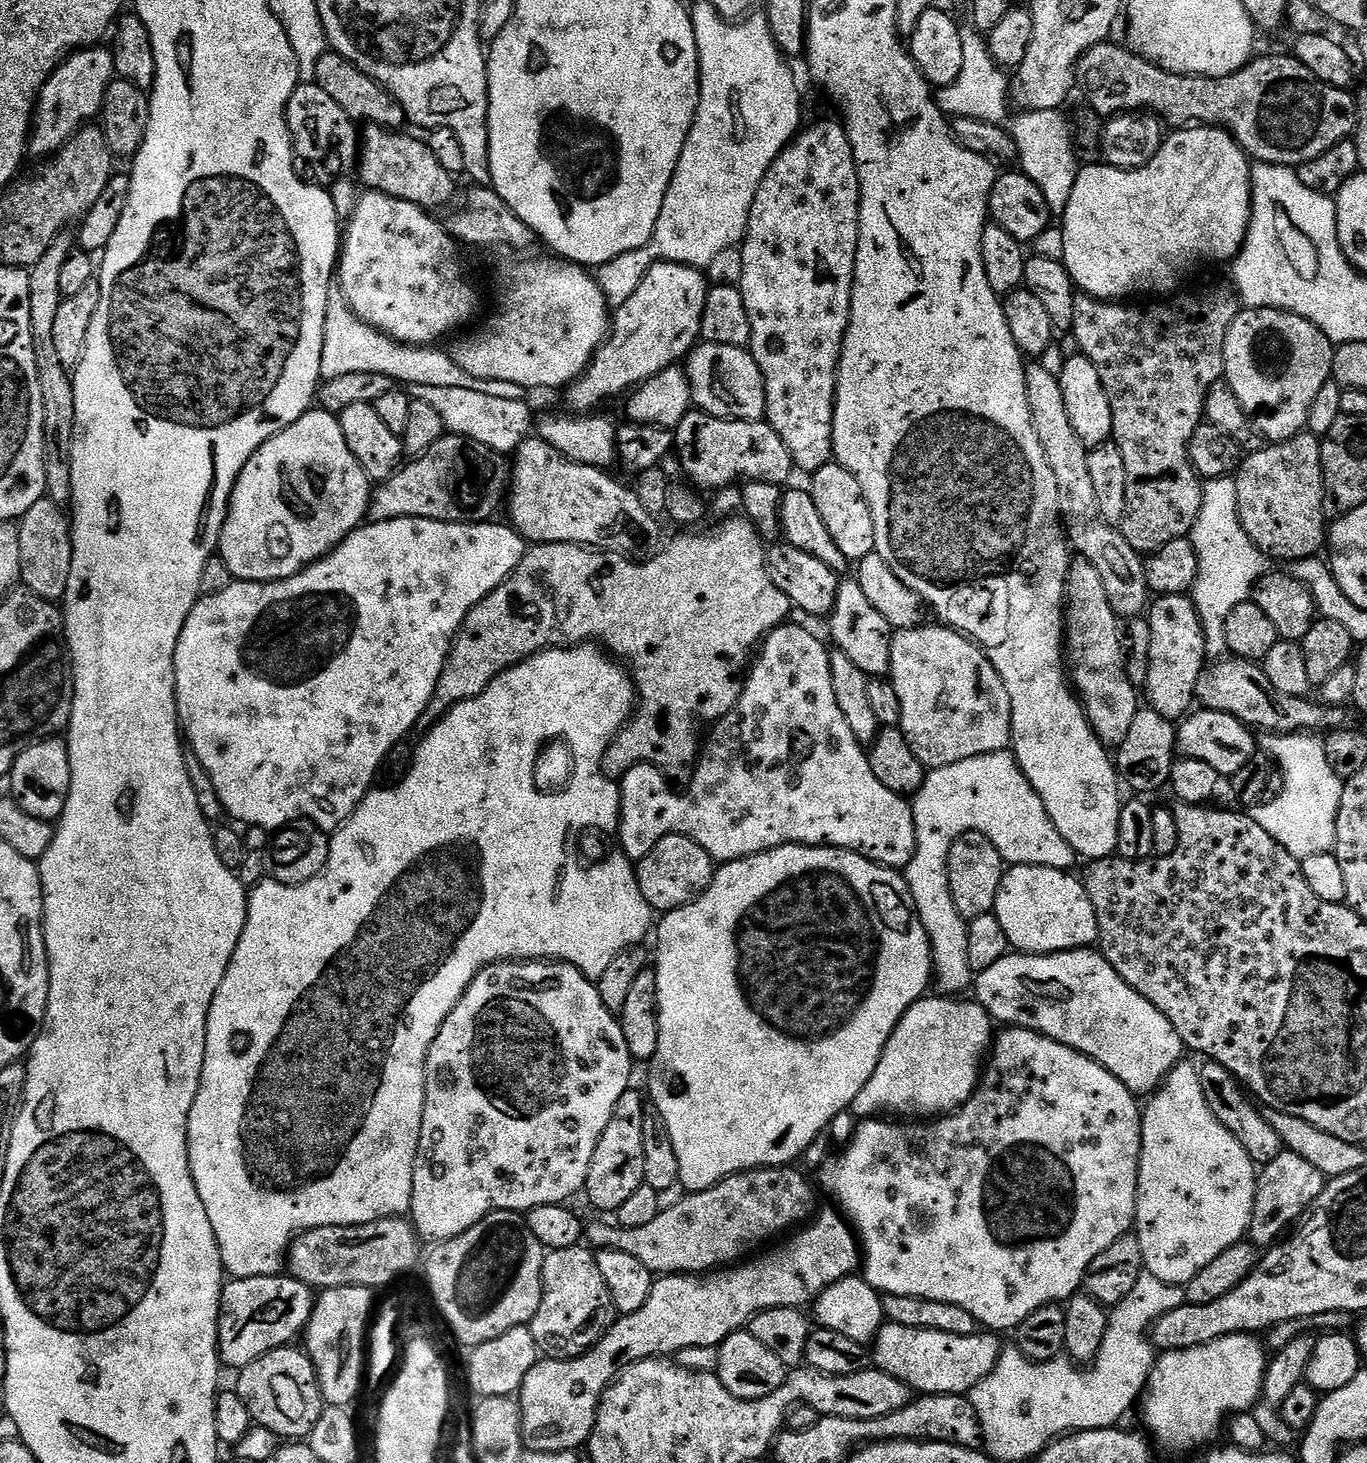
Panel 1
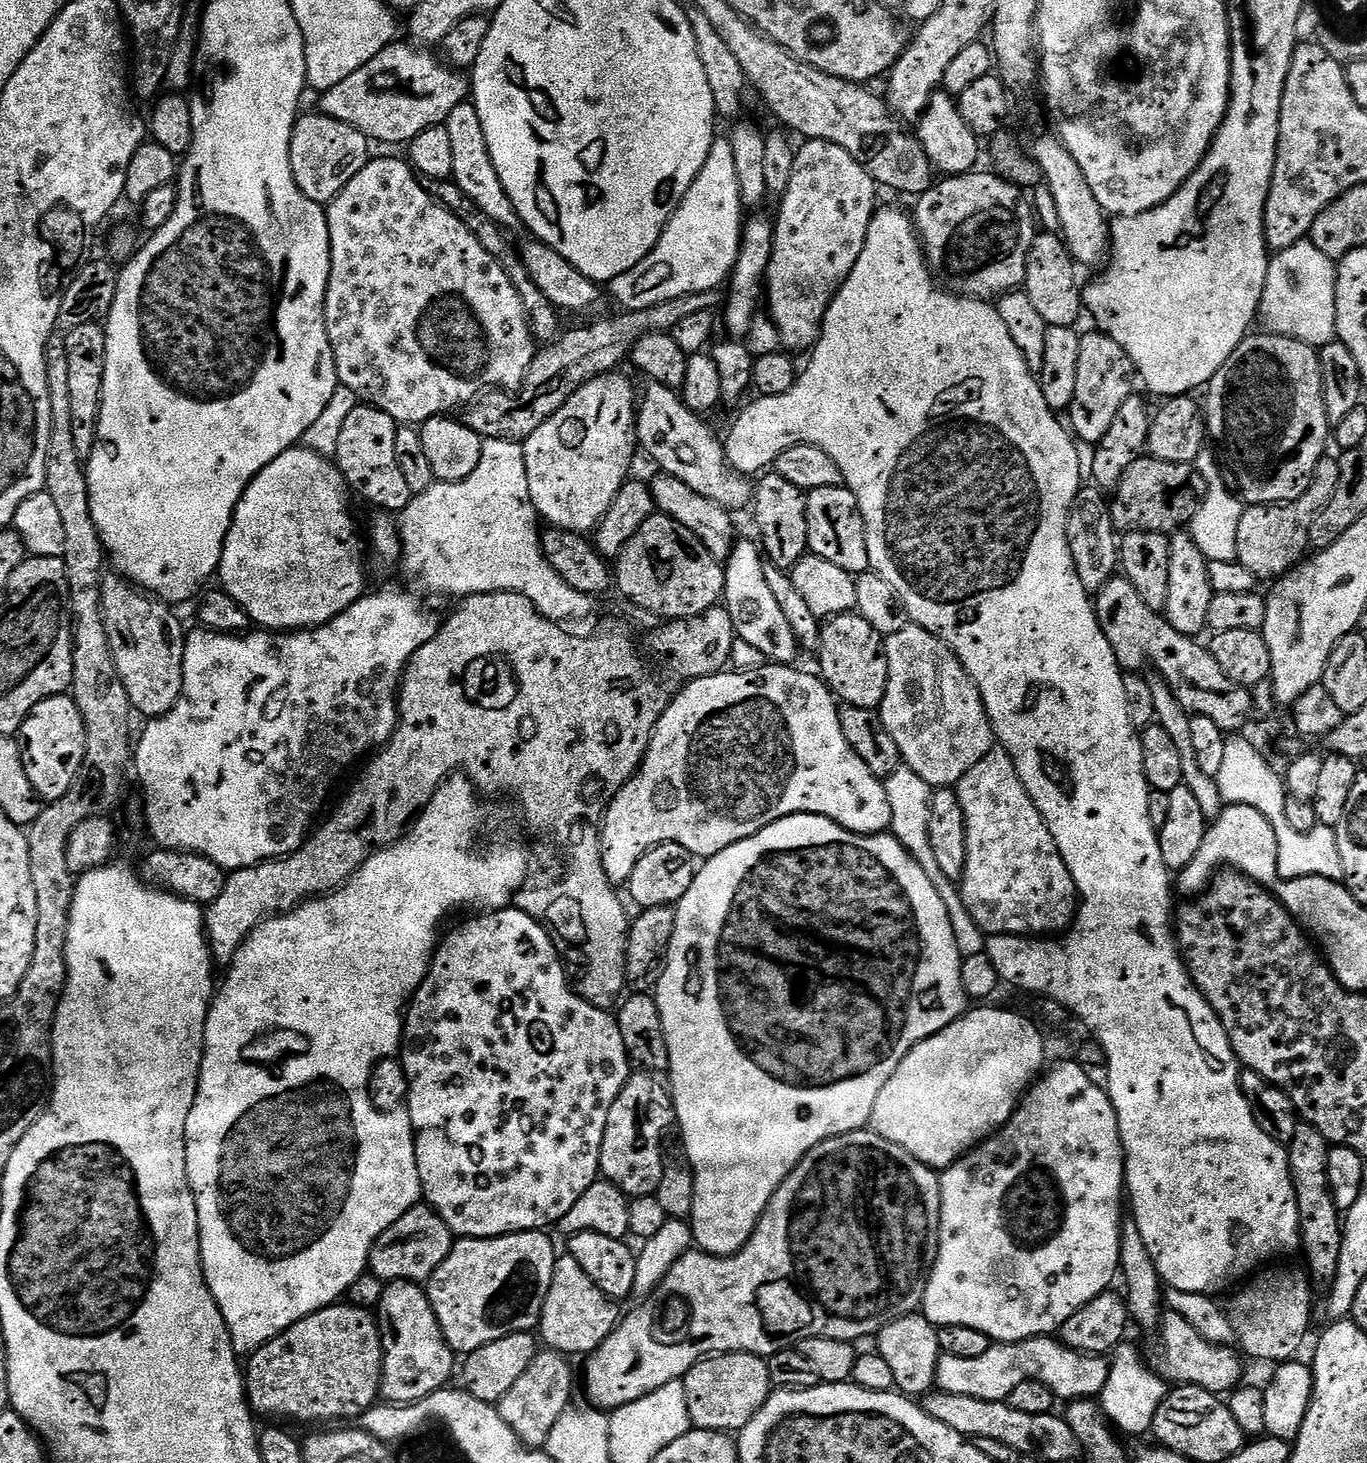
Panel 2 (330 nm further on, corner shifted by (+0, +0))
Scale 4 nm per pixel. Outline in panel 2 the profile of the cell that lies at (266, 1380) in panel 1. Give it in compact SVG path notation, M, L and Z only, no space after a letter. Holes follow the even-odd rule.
M337 1302L294 1322L282 1334L247 1357L244 1373L244 1391L253 1413L281 1416L284 1420L301 1420L312 1424L315 1420L352 1422L363 1417L380 1396L380 1379L384 1365L384 1351L380 1341L380 1325L369 1309L347 1302Z

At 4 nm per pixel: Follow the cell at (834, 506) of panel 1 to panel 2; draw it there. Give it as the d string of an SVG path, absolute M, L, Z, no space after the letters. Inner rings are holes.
M846 487L819 488L807 493L808 552L853 574L869 571L868 551L864 541L864 519L854 494Z

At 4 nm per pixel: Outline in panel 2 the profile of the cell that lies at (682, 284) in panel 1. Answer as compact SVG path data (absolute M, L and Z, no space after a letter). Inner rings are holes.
M619 371L607 376L596 376L579 388L571 398L530 438L523 441L526 458L526 482L530 482L532 507L553 529L561 532L588 534L599 525L600 519L610 510L618 490L629 479L628 471L635 458L637 438L635 434L637 393L632 393L632 384Z

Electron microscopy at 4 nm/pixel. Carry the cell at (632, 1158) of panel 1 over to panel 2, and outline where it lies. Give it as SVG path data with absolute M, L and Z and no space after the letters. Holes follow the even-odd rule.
M651 1072L629 1075L626 1086L618 1094L614 1106L610 1106L610 1114L606 1118L606 1134L602 1138L600 1151L600 1176L629 1198L656 1195L662 1176L664 1133L669 1131L673 1124L674 1109L669 1085L659 1075Z

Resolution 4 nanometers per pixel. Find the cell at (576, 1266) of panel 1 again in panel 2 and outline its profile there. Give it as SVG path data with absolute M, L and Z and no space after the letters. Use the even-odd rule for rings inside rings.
M567 1254L557 1255L554 1266L554 1278L550 1282L550 1290L546 1294L546 1302L542 1306L538 1336L544 1340L553 1352L563 1352L569 1358L587 1357L595 1352L602 1342L616 1329L622 1312L619 1312L617 1301L610 1299L590 1277L586 1270L574 1262L574 1258Z

